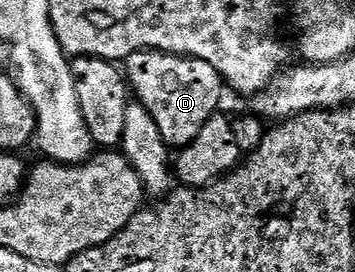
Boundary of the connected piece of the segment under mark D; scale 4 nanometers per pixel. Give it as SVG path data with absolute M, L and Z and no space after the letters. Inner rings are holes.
M137 51L124 60L124 75L136 94L137 102L146 107L170 149L187 147L219 110L224 84L220 73L208 61L189 59L187 55L169 55L163 51Z

